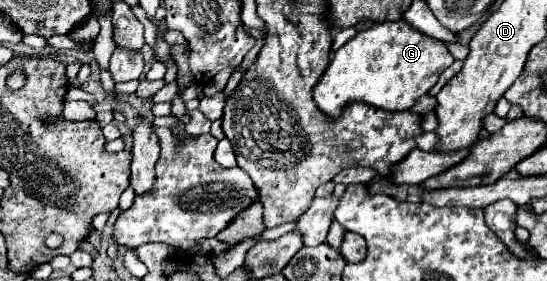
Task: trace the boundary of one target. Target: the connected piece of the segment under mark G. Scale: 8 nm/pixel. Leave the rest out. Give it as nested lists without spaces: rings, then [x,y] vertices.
[[[404,19],[384,21],[360,31],[330,59],[324,75],[314,87],[314,101],[324,115],[336,119],[346,105],[362,101],[384,111],[410,109],[438,81],[440,73],[454,63],[442,41],[412,29]]]

